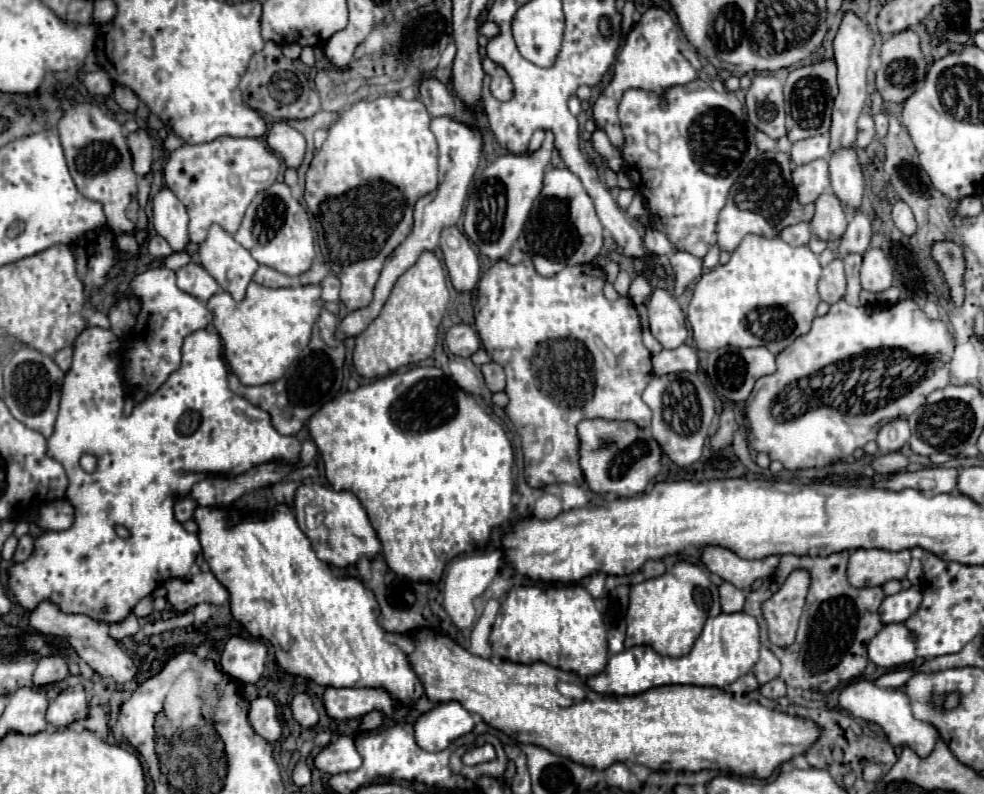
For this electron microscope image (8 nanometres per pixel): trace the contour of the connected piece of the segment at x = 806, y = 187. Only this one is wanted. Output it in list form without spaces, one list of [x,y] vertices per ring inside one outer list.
[[[817,159],[793,169],[793,185],[803,205],[813,203],[825,189],[829,189],[829,167],[825,159]]]

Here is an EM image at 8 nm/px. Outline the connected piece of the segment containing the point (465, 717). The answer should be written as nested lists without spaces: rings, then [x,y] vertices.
[[[457,701],[441,703],[417,719],[415,739],[425,751],[443,751],[451,741],[471,733],[475,723],[475,717]]]

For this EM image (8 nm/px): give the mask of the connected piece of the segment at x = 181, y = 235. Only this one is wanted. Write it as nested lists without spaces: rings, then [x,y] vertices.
[[[161,189],[153,199],[153,227],[165,237],[173,251],[183,251],[189,245],[189,215],[185,205],[171,189]]]

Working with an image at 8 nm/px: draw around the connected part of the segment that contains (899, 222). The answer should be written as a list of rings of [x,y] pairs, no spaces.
[[[897,201],[893,205],[893,213],[891,213],[895,225],[905,233],[905,235],[913,235],[915,233],[915,217],[913,211],[909,209],[909,205],[905,205],[905,201]]]

